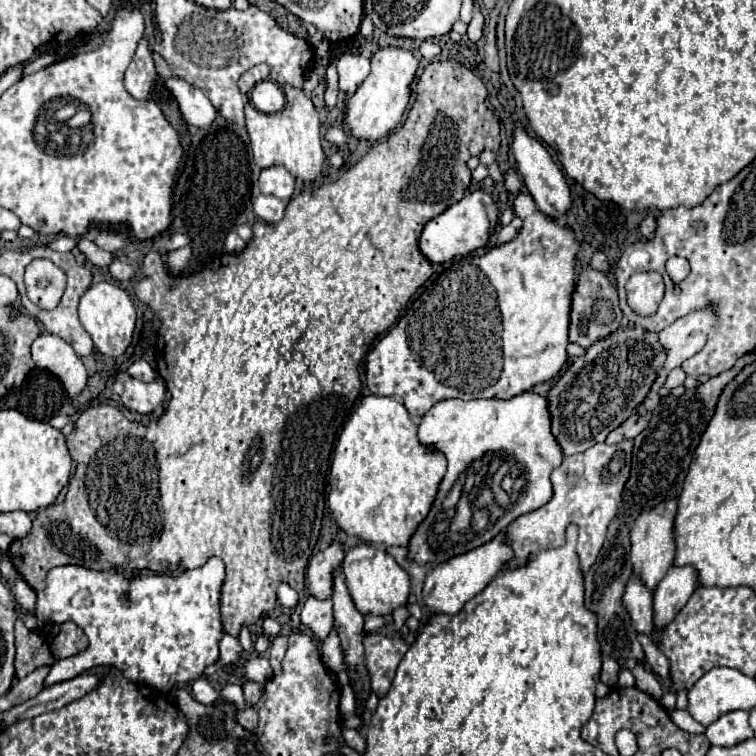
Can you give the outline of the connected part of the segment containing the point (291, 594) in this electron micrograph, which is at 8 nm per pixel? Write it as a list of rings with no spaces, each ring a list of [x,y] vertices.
[[[281,583],[279,585],[279,589],[277,589],[277,599],[279,599],[279,603],[283,605],[283,607],[295,607],[297,605],[297,591],[295,589],[291,589],[289,585],[285,585],[285,583]]]

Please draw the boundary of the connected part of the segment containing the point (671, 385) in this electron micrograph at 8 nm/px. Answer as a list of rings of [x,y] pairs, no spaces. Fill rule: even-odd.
[[[679,367],[679,369],[673,369],[673,371],[667,375],[665,387],[667,387],[669,391],[673,391],[673,389],[677,389],[679,385],[683,385],[685,377],[687,377],[687,373],[683,373],[683,369],[681,369],[681,367]]]

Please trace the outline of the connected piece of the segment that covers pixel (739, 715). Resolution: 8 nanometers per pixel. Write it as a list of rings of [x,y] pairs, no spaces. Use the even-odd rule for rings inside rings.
[[[729,711],[721,715],[715,723],[711,723],[705,731],[711,745],[731,747],[745,739],[753,737],[753,729],[749,727],[749,711]]]

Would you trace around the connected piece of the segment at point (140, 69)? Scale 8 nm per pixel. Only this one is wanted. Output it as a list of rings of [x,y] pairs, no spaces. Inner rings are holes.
[[[141,37],[135,57],[125,71],[125,89],[135,99],[147,99],[155,79],[157,79],[157,71],[155,71],[151,43],[147,37]]]

